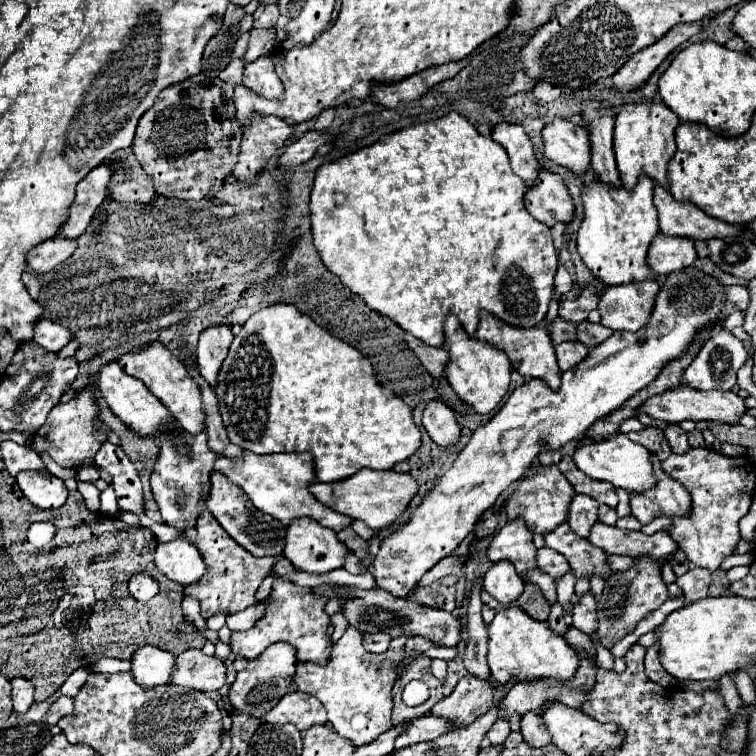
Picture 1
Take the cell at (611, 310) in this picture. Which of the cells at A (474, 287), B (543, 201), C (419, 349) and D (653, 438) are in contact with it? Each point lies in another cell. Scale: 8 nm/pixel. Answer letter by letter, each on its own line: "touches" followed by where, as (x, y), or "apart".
A: apart
B: apart
C: apart
D: apart

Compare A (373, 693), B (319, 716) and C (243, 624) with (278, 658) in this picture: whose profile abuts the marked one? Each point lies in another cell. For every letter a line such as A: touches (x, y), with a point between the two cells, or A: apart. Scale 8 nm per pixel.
A: touches (294, 672)
B: touches (276, 703)
C: apart

